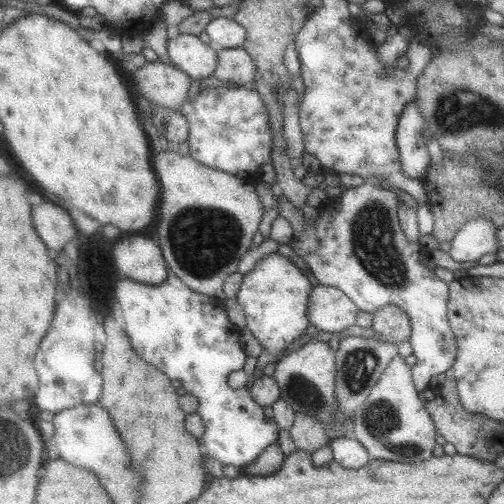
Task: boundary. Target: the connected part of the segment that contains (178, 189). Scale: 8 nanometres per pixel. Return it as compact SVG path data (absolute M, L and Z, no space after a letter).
M154 148L151 160L160 185L156 218L158 242L167 265L194 292L217 297L223 301L226 299L223 291L224 280L238 271L238 262L254 246L252 238L258 232L258 224L265 213L255 187L226 171L204 166L189 154L183 155L179 151Z

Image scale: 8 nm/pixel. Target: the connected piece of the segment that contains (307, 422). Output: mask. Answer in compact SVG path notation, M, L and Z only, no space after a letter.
M296 412L294 424L290 426L289 432L297 450L304 452L316 452L318 448L330 442L325 425L310 414Z

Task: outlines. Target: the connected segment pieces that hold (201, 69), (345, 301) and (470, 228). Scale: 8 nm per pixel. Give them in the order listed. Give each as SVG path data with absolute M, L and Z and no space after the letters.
M180 33L168 42L168 56L173 65L193 80L212 77L218 65L217 51L214 44L203 42L194 34Z
M317 285L310 293L308 321L324 332L344 332L356 324L359 308L354 301L334 286Z
M472 220L464 225L451 240L451 248L448 254L456 262L472 262L480 260L484 254L494 252L498 248L496 237L497 226L491 220Z

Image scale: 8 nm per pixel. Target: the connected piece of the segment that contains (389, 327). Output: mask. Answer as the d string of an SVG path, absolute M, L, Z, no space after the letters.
M386 305L376 310L370 328L375 330L376 338L399 344L408 341L412 332L410 317L396 305Z

